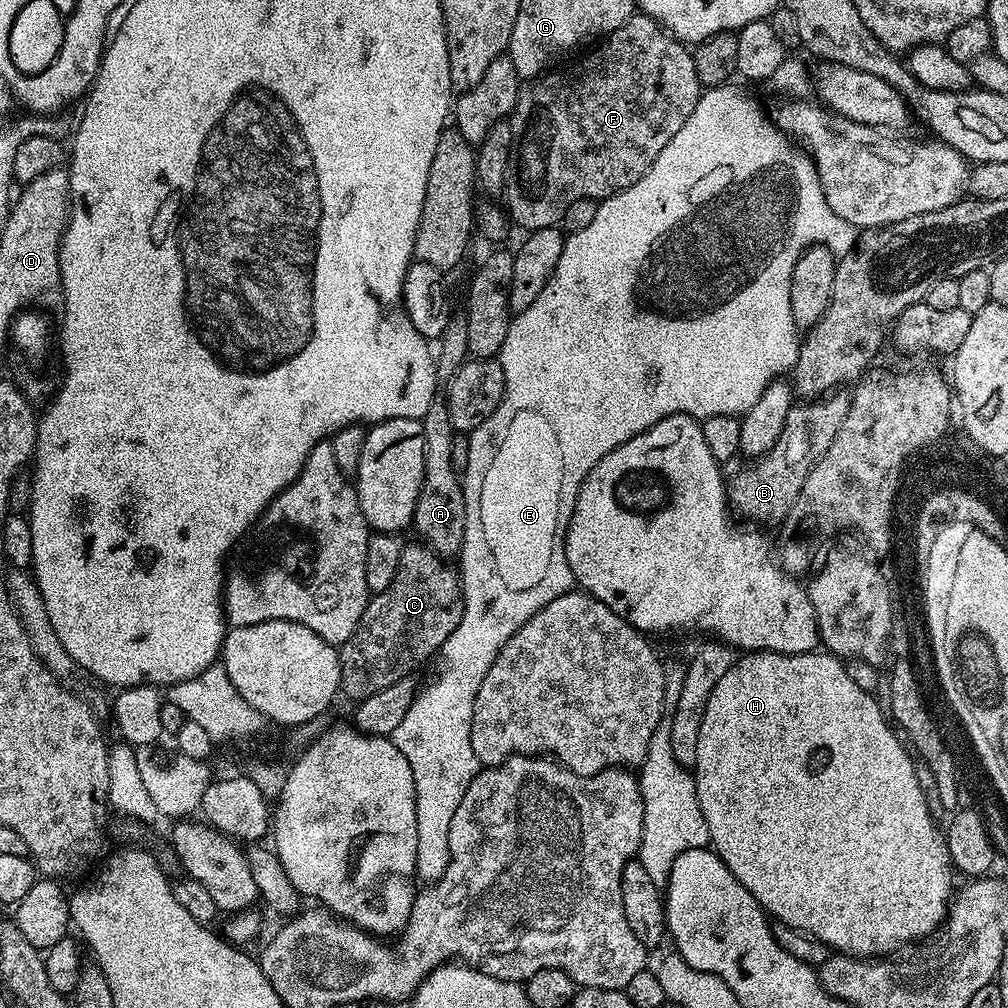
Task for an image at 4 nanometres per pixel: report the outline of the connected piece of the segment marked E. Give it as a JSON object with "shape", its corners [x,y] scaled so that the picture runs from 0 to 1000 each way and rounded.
{"shape":[[[715,85],[695,90],[694,99],[688,105],[688,113],[685,113],[685,117],[681,117],[677,124],[677,129],[673,129],[673,133],[669,133],[669,137],[661,141],[657,153],[649,157],[645,169],[641,169],[641,173],[637,173],[637,177],[633,177],[629,185],[620,187],[618,190],[610,190],[602,198],[592,201],[589,220],[561,237],[554,264],[550,264],[550,272],[546,272],[542,284],[538,284],[538,292],[534,292],[534,296],[530,296],[530,300],[526,300],[522,308],[507,314],[502,339],[498,339],[494,354],[500,372],[500,394],[480,416],[478,423],[474,423],[464,433],[464,461],[458,465],[462,498],[460,540],[454,549],[456,585],[460,589],[458,613],[450,629],[442,633],[436,645],[429,676],[422,683],[420,680],[409,691],[409,699],[407,704],[403,704],[403,712],[395,716],[387,731],[391,740],[399,744],[403,756],[407,756],[407,768],[411,768],[415,819],[413,867],[418,874],[432,875],[438,872],[446,855],[446,812],[450,812],[450,804],[454,804],[458,788],[462,788],[474,765],[470,740],[466,740],[466,716],[470,692],[474,688],[474,681],[478,681],[478,673],[482,673],[482,665],[486,665],[496,642],[525,613],[534,609],[538,601],[568,586],[567,566],[560,549],[560,531],[581,470],[585,470],[585,466],[589,466],[589,462],[593,462],[595,455],[605,450],[605,446],[617,442],[617,438],[637,431],[662,413],[676,409],[691,415],[712,411],[735,414],[742,409],[744,403],[748,403],[748,399],[756,395],[756,387],[760,387],[760,383],[785,370],[794,350],[796,333],[788,319],[788,312],[784,312],[784,276],[788,272],[788,260],[792,260],[794,253],[807,242],[819,244],[830,256],[839,253],[849,243],[851,228],[843,220],[839,220],[839,216],[831,216],[831,212],[823,208],[806,156],[795,150],[763,116],[761,119],[744,96],[737,95],[732,88],[726,86]]]}

